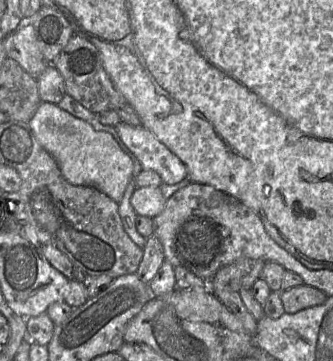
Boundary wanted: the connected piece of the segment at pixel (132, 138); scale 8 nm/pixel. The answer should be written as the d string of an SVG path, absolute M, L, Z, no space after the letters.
M122 121L115 128L122 142L138 159L143 170L155 171L160 176L162 183L168 185L179 183L187 178L185 164L158 140L150 130L143 126L134 127Z

